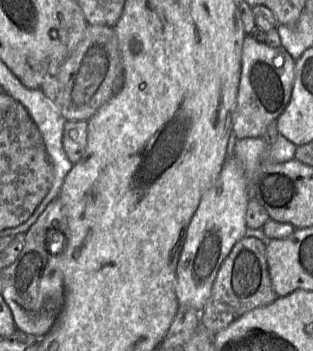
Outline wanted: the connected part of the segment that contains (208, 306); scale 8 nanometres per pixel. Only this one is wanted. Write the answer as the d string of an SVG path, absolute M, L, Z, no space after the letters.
M243 237L222 262L211 293L200 313L200 325L215 335L244 313L272 303L277 295L272 287L266 259L266 245L255 237Z

